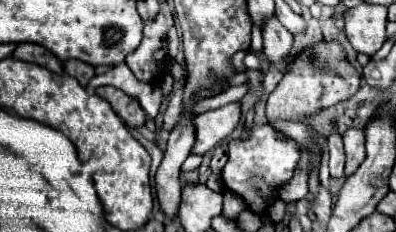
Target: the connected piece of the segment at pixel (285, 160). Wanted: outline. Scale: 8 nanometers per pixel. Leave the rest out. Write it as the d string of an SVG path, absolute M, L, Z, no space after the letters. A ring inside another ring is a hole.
M254 124L246 140L232 140L228 144L228 162L222 168L222 184L226 190L238 194L246 202L248 210L252 210L254 214L264 214L268 210L266 200L278 194L282 184L286 184L292 178L298 162L300 146L294 140L280 138L280 134L274 132L274 128L268 124ZM256 178L264 180L264 184L268 186L266 192L262 192L262 188L256 184Z

